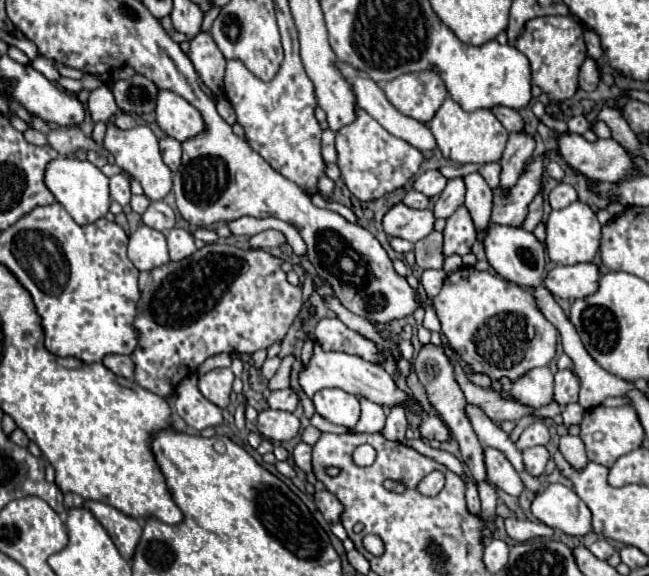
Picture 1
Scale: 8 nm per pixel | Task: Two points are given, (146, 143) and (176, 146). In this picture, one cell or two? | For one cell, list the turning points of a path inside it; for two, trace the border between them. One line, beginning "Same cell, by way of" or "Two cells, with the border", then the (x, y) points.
Two cells, with the border (159, 140), (159, 148), (162, 154), (162, 159), (164, 160), (164, 163), (166, 163), (166, 165), (168, 165), (168, 167), (173, 172)

